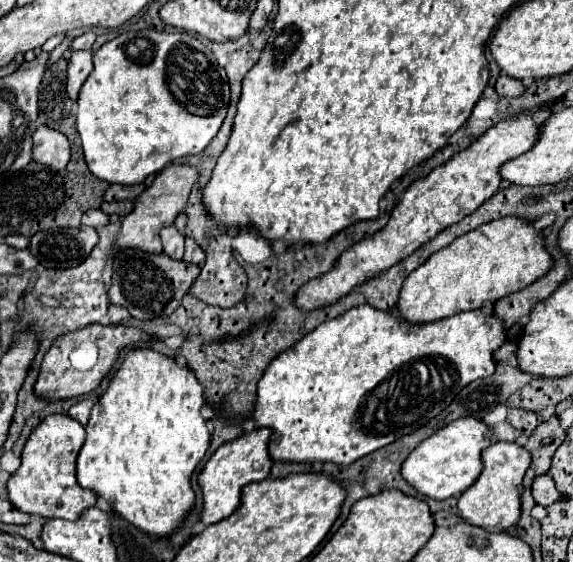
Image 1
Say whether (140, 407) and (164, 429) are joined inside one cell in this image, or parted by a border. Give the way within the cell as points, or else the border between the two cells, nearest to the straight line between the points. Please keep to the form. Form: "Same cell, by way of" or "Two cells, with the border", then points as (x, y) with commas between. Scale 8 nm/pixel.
Same cell, by way of (148, 422)

